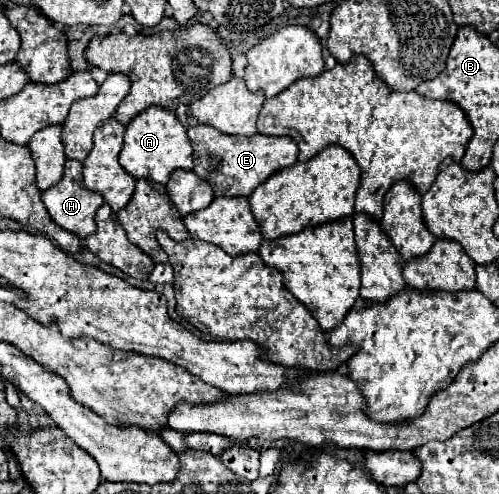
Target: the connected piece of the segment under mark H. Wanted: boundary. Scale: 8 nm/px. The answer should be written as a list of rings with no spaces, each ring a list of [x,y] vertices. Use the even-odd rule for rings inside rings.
[[[68,159],[66,165],[64,165],[64,175],[60,179],[58,185],[42,191],[42,201],[50,213],[50,217],[60,225],[64,227],[66,231],[78,235],[80,239],[86,239],[90,233],[96,231],[96,223],[94,223],[94,215],[98,211],[98,207],[104,203],[102,195],[96,193],[96,191],[90,191],[88,187],[84,187],[84,181],[82,181],[82,163],[80,161],[74,161],[74,159]]]

